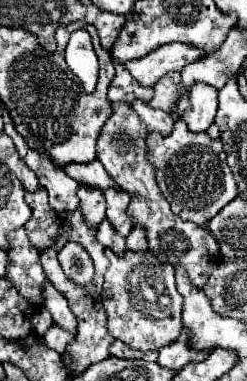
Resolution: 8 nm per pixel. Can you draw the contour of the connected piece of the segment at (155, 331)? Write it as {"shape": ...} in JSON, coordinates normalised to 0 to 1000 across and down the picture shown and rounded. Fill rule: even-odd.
{"shape":[[[425,654],[441,701],[425,711],[425,743],[409,790],[433,822],[433,864],[457,890],[498,895],[530,916],[611,921],[700,900],[733,869],[733,801],[741,785],[709,759],[709,711],[684,690],[652,690],[611,659],[530,664],[474,675]]]}

